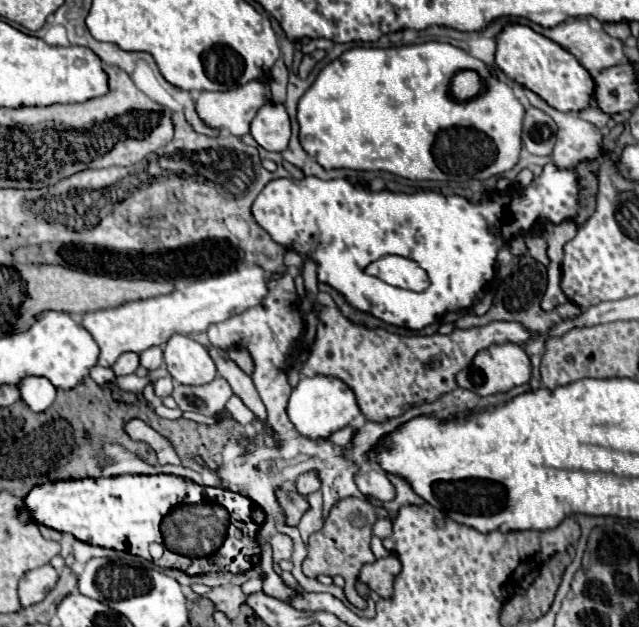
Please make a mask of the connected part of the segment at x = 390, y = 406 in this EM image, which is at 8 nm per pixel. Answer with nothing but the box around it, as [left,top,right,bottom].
[302,291,530,421]

